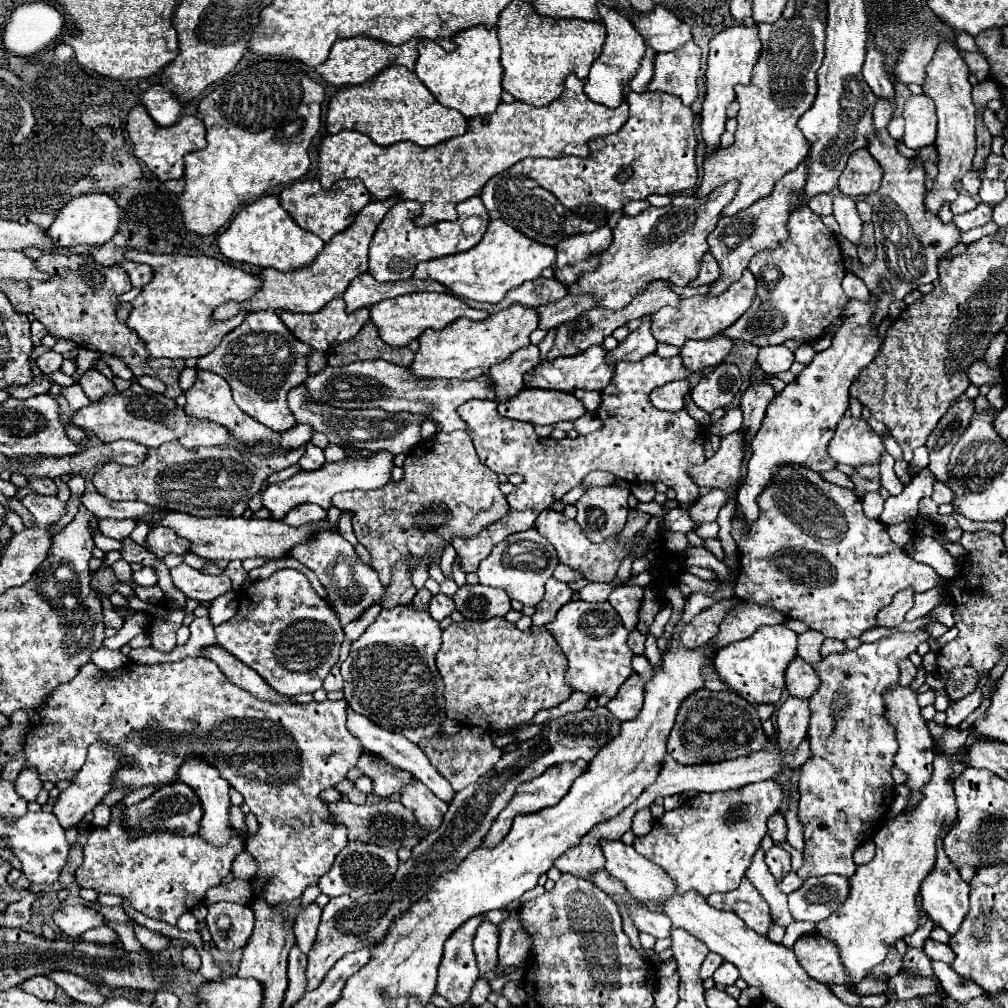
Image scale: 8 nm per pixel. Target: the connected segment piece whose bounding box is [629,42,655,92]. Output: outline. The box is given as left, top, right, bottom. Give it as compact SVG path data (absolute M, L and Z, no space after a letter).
M645 42L647 50L645 50L645 56L641 60L641 66L637 70L637 74L631 78L629 86L633 92L645 92L647 90L647 84L651 82L651 76L653 76L653 62L655 62L655 50Z

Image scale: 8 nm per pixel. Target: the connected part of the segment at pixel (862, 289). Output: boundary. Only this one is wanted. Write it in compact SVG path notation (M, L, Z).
M847 274L847 276L843 278L843 290L845 290L845 294L847 294L849 298L855 298L855 300L859 300L859 302L867 302L867 300L871 298L867 286L865 286L863 280L857 278L855 274Z

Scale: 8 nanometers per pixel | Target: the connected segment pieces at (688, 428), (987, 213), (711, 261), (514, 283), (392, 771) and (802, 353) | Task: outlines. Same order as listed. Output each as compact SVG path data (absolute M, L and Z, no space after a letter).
M653 354L637 362L619 362L611 384L601 392L603 402L597 410L601 428L593 434L577 438L537 438L531 424L499 416L493 400L467 400L467 404L461 404L459 416L467 424L479 460L495 474L523 476L523 484L515 486L515 490L507 496L509 512L507 516L503 516L503 520L499 520L499 524L483 528L479 536L453 536L451 544L461 556L463 570L477 572L479 562L491 554L495 544L519 530L529 530L541 510L547 510L555 500L561 500L565 492L579 486L583 478L593 470L607 470L617 478L633 484L663 482L677 492L679 502L687 504L695 500L699 488L691 482L687 468L693 464L703 464L707 460L703 448L705 430L687 414L687 410L657 410L649 400L651 390L655 390L657 386L689 378L691 374L693 372L687 372L687 368L683 368L681 356L661 358Z
M979 204L975 210L967 212L967 214L961 214L961 216L955 216L953 218L953 224L965 232L969 228L977 228L977 226L983 226L987 222L991 222L991 216L993 216L993 208L991 206L985 206L985 204Z
M707 252L703 256L703 262L701 262L701 270L699 270L699 276L695 278L695 282L691 282L693 286L705 286L705 284L711 284L719 278L719 266L715 264L715 258Z
M493 220L483 236L483 240L461 254L443 256L439 260L421 262L413 278L421 280L437 280L445 284L455 296L465 296L475 302L497 304L505 298L505 294L527 280L535 280L541 276L541 270L555 262L555 248L547 248L545 244L535 244L535 240L523 236L519 230L511 228L503 220Z
M367 752L359 758L359 764L357 764L357 766L361 768L361 772L363 772L365 776L369 776L369 778L373 780L373 784L375 784L373 794L377 794L377 796L381 796L381 798L389 798L391 794L399 792L401 786L407 784L407 782L413 778L413 776L411 776L409 772L405 772L405 770L373 764L373 762L369 760Z
M803 344L803 346L799 346L799 348L795 350L795 360L797 360L797 362L803 362L803 364L809 364L815 354L817 354L817 352L813 350L813 346Z

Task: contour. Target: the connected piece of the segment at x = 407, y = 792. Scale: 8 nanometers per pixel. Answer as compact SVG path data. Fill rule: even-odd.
M411 780L411 784L407 784L407 788L403 788L401 802L407 808L415 810L417 822L427 832L437 830L443 820L443 814L447 812L447 804L437 800L437 796L427 786L419 784L419 780Z

